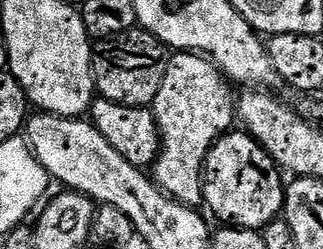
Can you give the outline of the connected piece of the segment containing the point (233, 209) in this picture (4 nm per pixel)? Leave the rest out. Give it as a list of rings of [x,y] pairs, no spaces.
[[[228,131],[223,134],[222,137],[216,141],[215,146],[209,151],[207,156],[207,161],[203,165],[203,199],[206,205],[206,208],[211,208],[210,216],[216,217],[219,221],[224,221],[225,224],[231,225],[232,230],[235,231],[262,231],[266,228],[271,221],[278,218],[280,214],[283,213],[283,199],[285,196],[285,180],[283,181],[284,174],[281,172],[281,169],[276,165],[274,159],[266,152],[266,150],[259,144],[258,141],[255,141],[250,133],[246,131]]]

